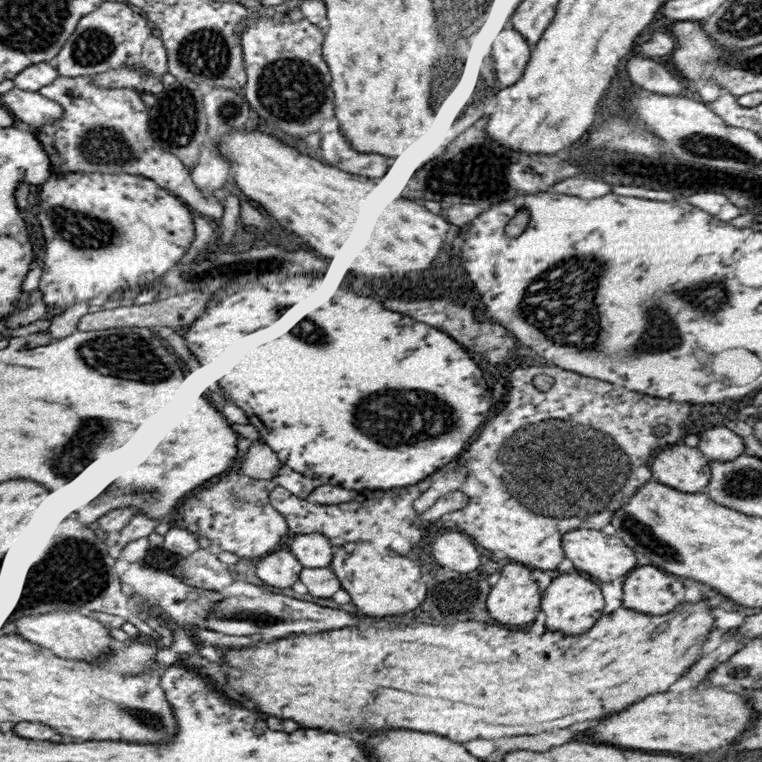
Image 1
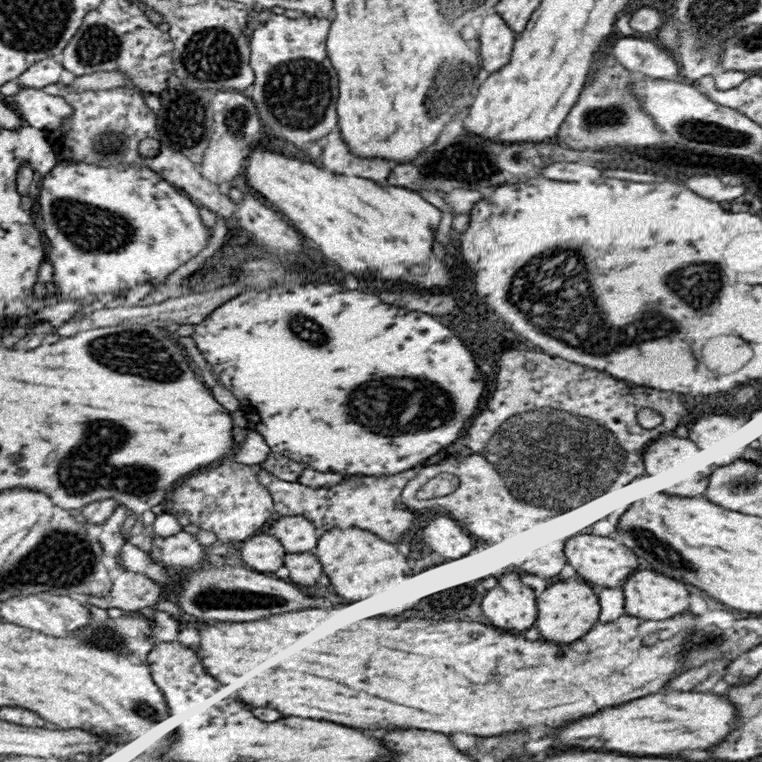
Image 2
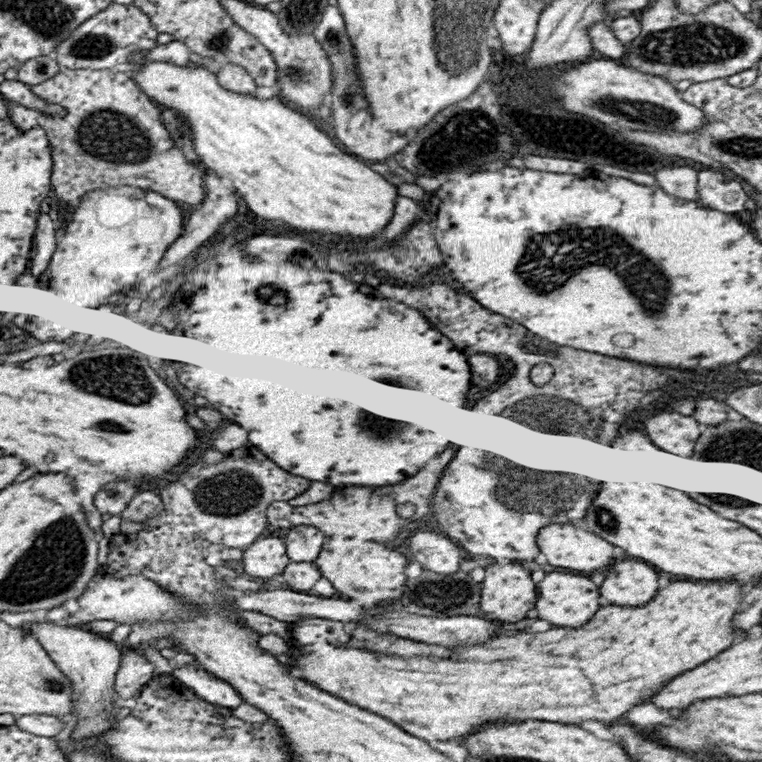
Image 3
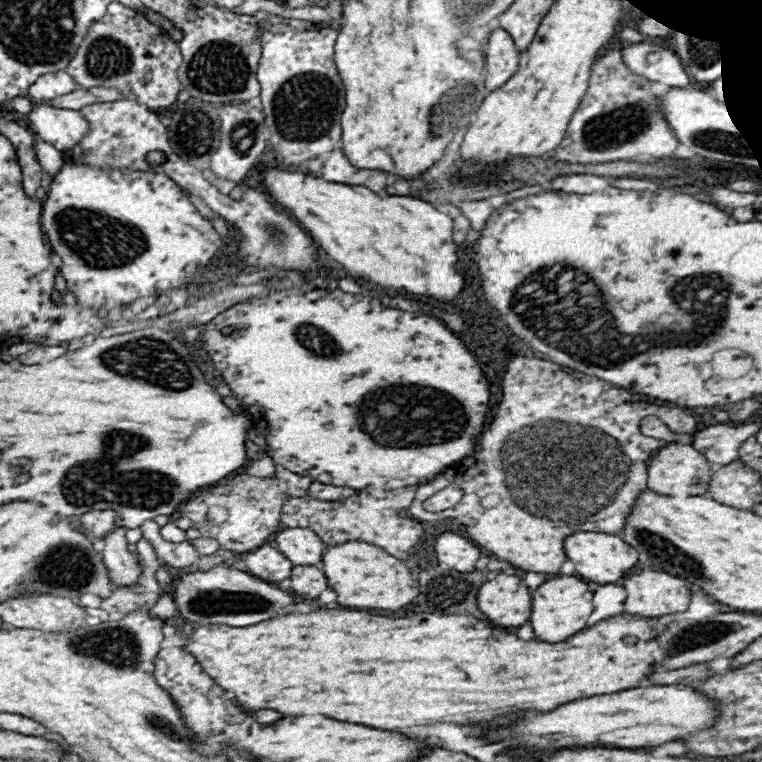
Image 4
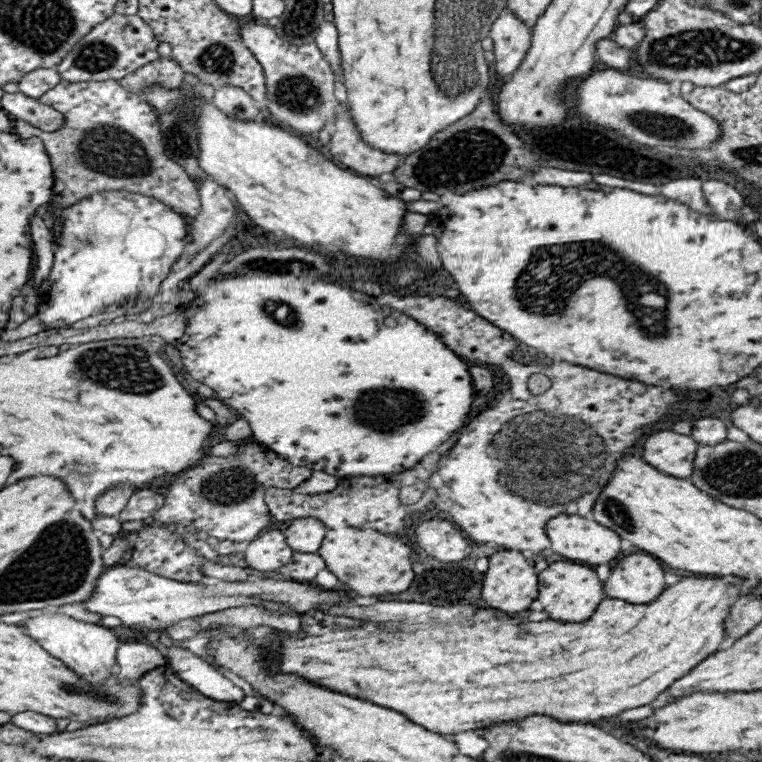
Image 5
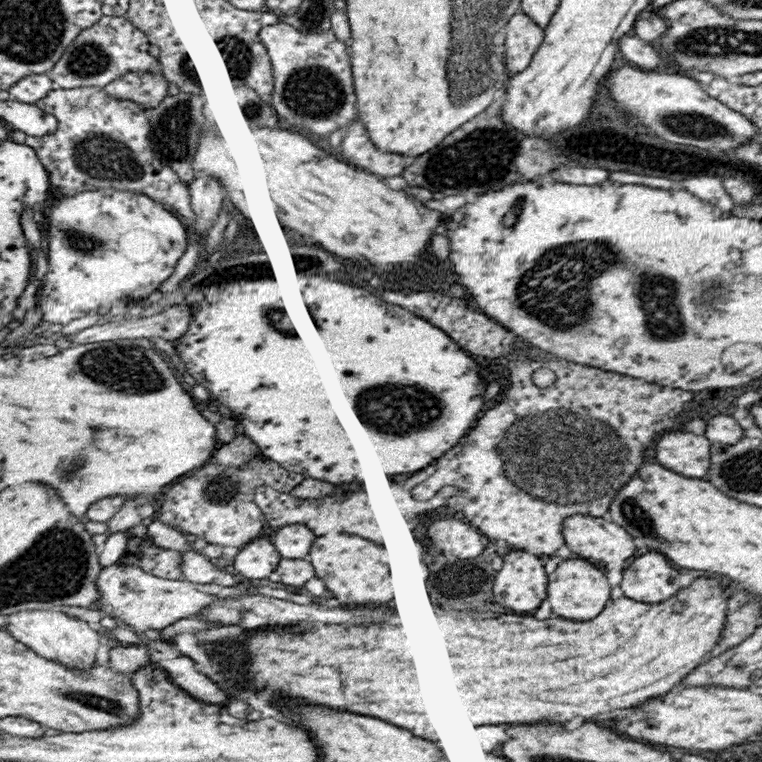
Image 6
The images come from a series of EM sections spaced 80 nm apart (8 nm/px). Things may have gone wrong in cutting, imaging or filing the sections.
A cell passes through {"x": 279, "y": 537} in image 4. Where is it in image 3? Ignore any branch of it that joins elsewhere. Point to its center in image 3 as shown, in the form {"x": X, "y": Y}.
{"x": 303, "y": 542}

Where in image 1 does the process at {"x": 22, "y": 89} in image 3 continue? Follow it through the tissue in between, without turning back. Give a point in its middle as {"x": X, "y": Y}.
{"x": 31, "y": 108}

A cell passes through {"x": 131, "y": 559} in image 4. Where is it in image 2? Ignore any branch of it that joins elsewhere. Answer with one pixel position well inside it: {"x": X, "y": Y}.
{"x": 111, "y": 539}

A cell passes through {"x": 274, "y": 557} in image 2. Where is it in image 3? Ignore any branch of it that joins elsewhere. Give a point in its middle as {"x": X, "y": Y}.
{"x": 267, "y": 557}

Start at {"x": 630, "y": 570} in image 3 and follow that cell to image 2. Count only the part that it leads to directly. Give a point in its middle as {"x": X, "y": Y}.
{"x": 647, "y": 595}

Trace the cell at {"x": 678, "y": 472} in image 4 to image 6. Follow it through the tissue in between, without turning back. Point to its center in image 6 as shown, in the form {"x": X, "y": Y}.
{"x": 686, "y": 455}

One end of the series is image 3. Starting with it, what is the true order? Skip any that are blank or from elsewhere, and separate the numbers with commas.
3, 5, 6, 1, 2, 4

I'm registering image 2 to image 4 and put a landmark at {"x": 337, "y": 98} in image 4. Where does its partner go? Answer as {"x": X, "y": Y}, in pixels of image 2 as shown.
{"x": 331, "y": 87}

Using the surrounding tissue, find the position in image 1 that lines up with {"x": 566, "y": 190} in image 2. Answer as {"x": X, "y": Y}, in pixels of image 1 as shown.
{"x": 579, "y": 206}

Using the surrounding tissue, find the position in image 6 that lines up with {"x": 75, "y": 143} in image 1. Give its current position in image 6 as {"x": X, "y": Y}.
{"x": 76, "y": 156}

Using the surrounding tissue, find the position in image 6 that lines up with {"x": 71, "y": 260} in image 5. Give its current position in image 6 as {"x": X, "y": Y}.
{"x": 65, "y": 262}

